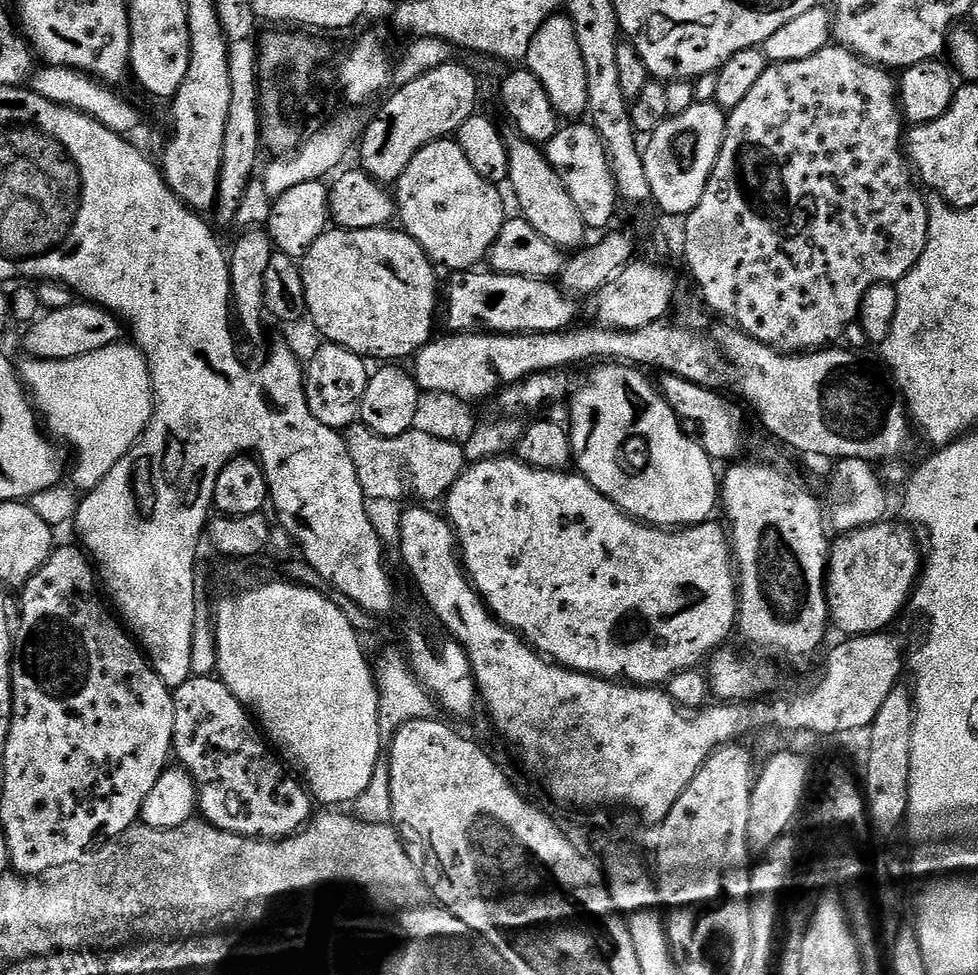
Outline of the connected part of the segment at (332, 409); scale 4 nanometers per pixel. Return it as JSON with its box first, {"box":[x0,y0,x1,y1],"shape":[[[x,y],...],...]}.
{"box":[304,342,370,431],"shape":[[[327,342],[318,346],[314,356],[306,361],[304,374],[307,405],[318,422],[341,431],[359,419],[360,400],[364,397],[370,375],[368,364],[365,357],[346,350],[346,346]]]}

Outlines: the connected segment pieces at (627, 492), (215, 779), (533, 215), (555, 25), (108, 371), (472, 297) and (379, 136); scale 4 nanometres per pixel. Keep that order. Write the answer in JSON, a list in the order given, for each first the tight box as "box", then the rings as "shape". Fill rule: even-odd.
[{"box":[570,362,722,530],"shape":[[[604,362],[595,368],[598,369],[595,370],[594,375],[592,375],[590,380],[582,385],[581,388],[579,385],[579,387],[575,389],[574,395],[570,400],[572,458],[579,475],[585,476],[590,482],[590,486],[594,486],[594,490],[598,490],[606,498],[610,498],[610,502],[617,504],[619,508],[627,512],[632,519],[639,520],[651,527],[679,530],[682,528],[693,528],[696,524],[709,523],[709,521],[713,519],[712,511],[714,511],[715,508],[717,511],[718,501],[722,496],[722,488],[718,483],[718,472],[716,476],[717,465],[706,454],[706,450],[702,450],[700,443],[684,431],[683,424],[681,424],[680,419],[674,414],[674,410],[670,410],[670,406],[666,402],[666,398],[663,394],[660,393],[659,387],[657,387],[653,381],[651,384],[651,382],[644,377],[647,375],[645,375],[639,367],[631,364],[621,364],[619,362]]]},{"box":[172,675,314,840],"shape":[[[215,675],[195,676],[191,680],[182,682],[182,686],[178,686],[172,694],[174,698],[174,738],[172,739],[172,751],[179,767],[191,776],[196,784],[196,794],[198,797],[198,812],[208,823],[213,824],[218,830],[226,830],[233,832],[239,836],[251,836],[258,840],[283,840],[286,836],[294,836],[301,828],[307,825],[308,821],[314,815],[314,797],[307,787],[285,765],[282,763],[281,757],[270,747],[269,741],[262,735],[261,729],[258,727],[257,721],[253,719],[247,708],[242,702],[238,702],[238,698],[234,698],[234,694],[227,688],[224,683]]]},{"box":[507,134,586,249],"shape":[[[519,134],[513,137],[513,140],[507,141],[510,158],[507,183],[512,184],[516,204],[520,207],[519,215],[526,222],[530,222],[530,226],[534,226],[534,230],[538,230],[542,238],[554,242],[556,248],[579,249],[585,243],[583,240],[586,225],[582,214],[578,214],[578,206],[574,206],[574,198],[570,198],[570,190],[566,190],[562,178],[558,178],[554,166],[550,166],[547,155],[537,145],[531,144]]]},{"box":[526,15,587,118],"shape":[[[567,15],[551,16],[538,30],[538,34],[534,34],[534,42],[530,42],[526,57],[526,68],[542,82],[557,117],[580,118],[587,113],[586,62],[582,62],[582,50],[578,50],[578,38]]]},{"box":[18,343,152,494],"shape":[[[127,343],[111,344],[106,346],[106,350],[94,350],[94,354],[69,360],[28,358],[25,359],[25,364],[18,368],[20,379],[30,389],[30,399],[43,427],[57,441],[65,440],[76,451],[76,469],[73,472],[71,469],[70,480],[72,476],[71,483],[84,494],[97,488],[102,478],[106,478],[106,474],[110,474],[110,470],[118,466],[120,459],[144,435],[152,417],[152,375],[148,373],[148,364],[139,348]]]},{"box":[446,270,577,336],"shape":[[[469,270],[466,272],[457,272],[449,275],[446,280],[446,304],[448,300],[448,328],[447,331],[452,334],[459,334],[462,332],[491,332],[498,336],[518,336],[530,332],[562,332],[573,327],[572,324],[576,320],[576,304],[577,301],[569,296],[560,287],[559,283],[550,280],[535,280],[534,278],[526,278],[525,276],[507,276],[501,272],[493,272],[491,270]]]},{"box":[358,62,480,186],"shape":[[[449,62],[414,78],[414,82],[401,84],[395,90],[396,93],[380,108],[380,113],[373,120],[369,119],[364,125],[364,131],[358,141],[358,153],[360,152],[359,167],[370,178],[377,180],[385,186],[395,185],[402,178],[406,166],[414,162],[414,154],[435,140],[447,140],[455,137],[457,130],[466,122],[466,118],[477,115],[476,95],[480,88],[476,85],[476,76],[464,64]]]}]

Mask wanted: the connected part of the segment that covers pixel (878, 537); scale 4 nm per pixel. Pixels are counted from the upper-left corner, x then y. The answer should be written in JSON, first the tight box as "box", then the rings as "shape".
{"box":[828,522,922,637],"shape":[[[881,522],[845,532],[835,537],[828,553],[828,614],[831,623],[845,637],[864,636],[883,632],[896,620],[896,615],[911,601],[912,590],[920,579],[922,571],[922,548],[912,537],[913,529],[900,524]]]}

